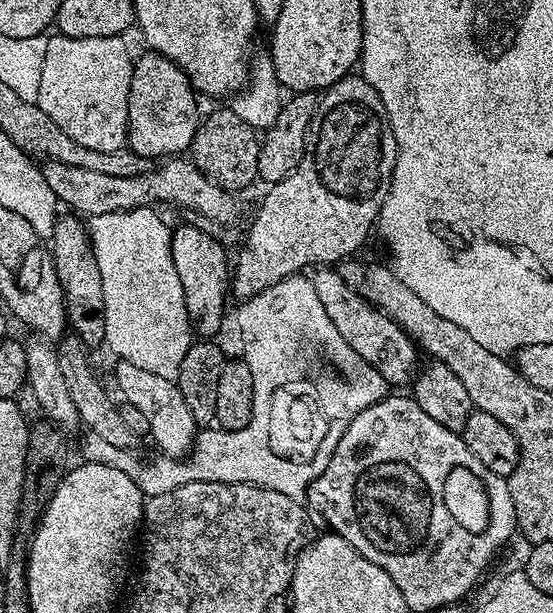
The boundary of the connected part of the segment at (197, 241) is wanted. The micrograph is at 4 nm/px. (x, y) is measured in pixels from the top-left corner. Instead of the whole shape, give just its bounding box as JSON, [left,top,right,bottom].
[171,227,231,337]

